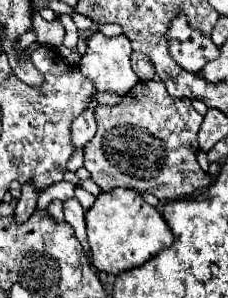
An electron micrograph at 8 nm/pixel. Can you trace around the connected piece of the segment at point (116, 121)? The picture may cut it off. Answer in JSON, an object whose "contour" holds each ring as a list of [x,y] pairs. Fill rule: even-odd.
{"contour":[[[149,80],[149,82],[135,84],[133,90],[123,96],[121,104],[97,106],[95,116],[97,116],[97,134],[93,136],[93,140],[85,144],[85,168],[91,172],[91,178],[103,192],[109,192],[121,186],[121,188],[135,190],[139,194],[149,192],[157,196],[159,200],[177,200],[189,194],[189,188],[207,188],[211,184],[209,174],[201,172],[195,158],[199,152],[197,132],[199,132],[203,116],[191,106],[191,100],[169,96],[163,82]],[[183,164],[191,172],[191,178],[185,176],[189,172],[177,172],[177,166],[183,166]]]}

